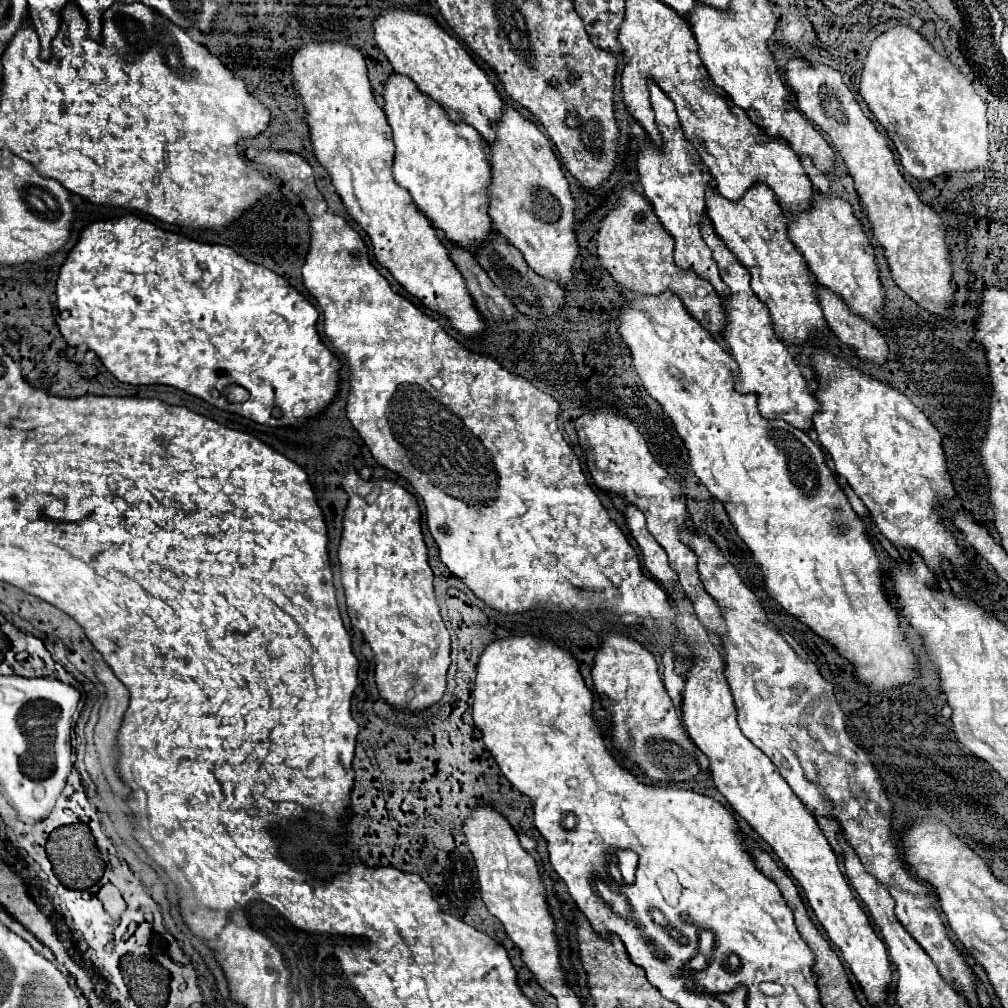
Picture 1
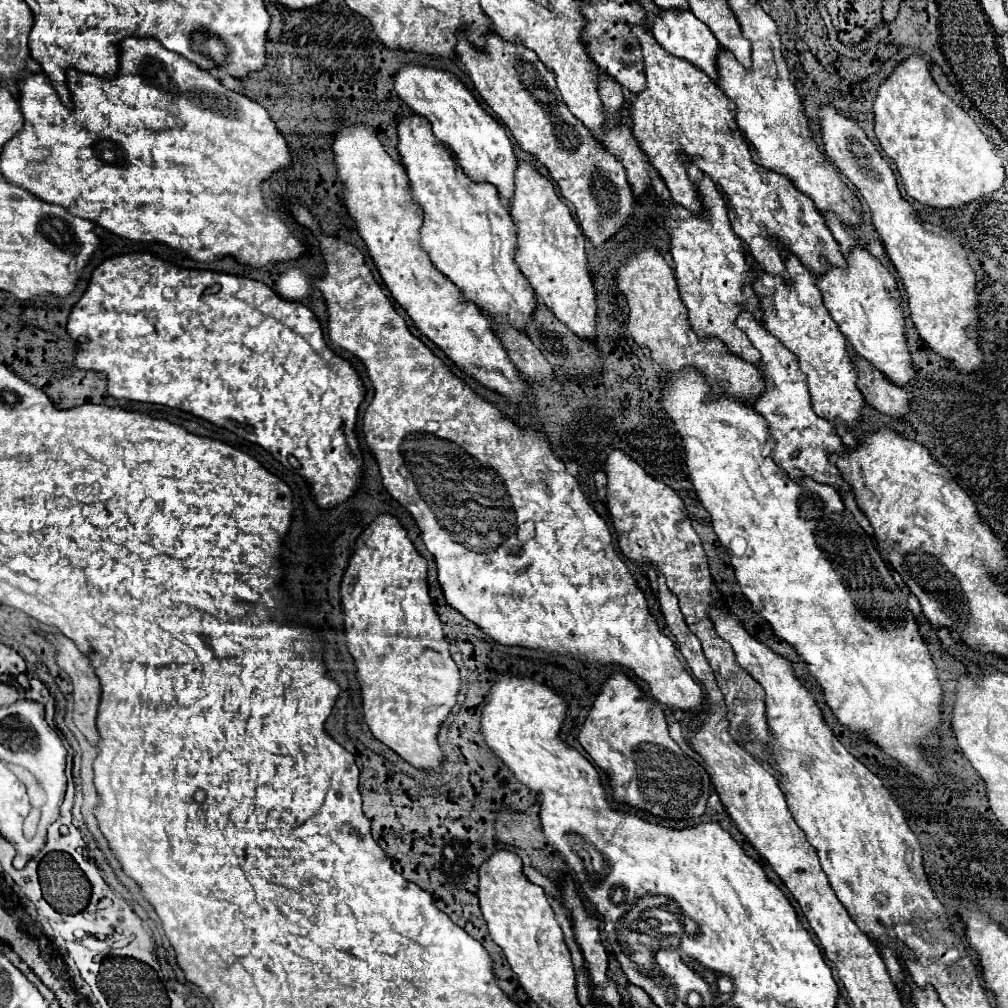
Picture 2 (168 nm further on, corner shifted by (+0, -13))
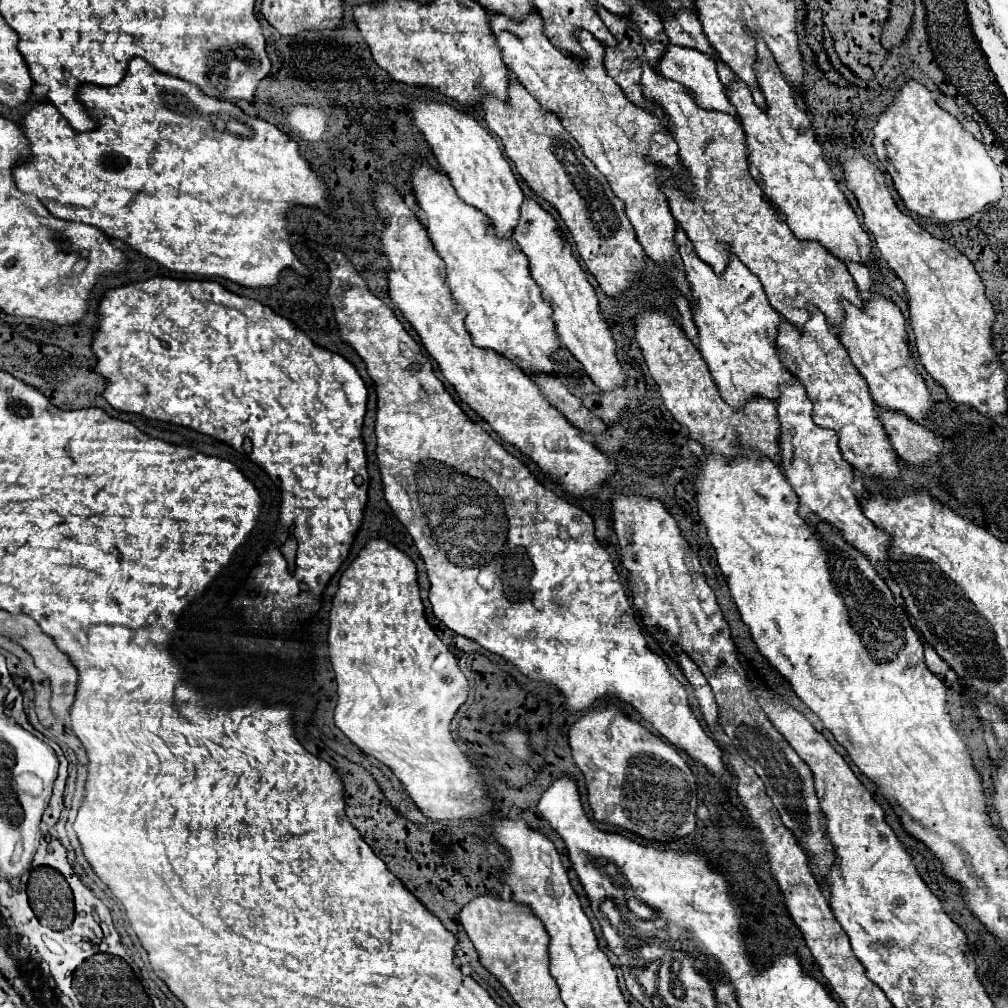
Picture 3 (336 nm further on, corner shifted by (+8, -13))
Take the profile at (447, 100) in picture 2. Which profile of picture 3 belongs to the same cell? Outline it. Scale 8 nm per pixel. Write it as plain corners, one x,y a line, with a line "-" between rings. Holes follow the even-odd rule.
436,100
412,104
412,114
416,126
422,130
438,162
442,164
444,174
450,178
456,194
468,206
478,208
492,220
496,236
508,238
520,218
524,194
496,138
486,128
482,128
470,114
454,110
448,104
440,104

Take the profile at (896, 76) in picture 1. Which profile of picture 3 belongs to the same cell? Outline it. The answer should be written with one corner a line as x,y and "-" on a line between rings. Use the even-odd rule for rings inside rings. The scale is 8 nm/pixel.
914,80
906,82
896,94
894,102
880,114
874,126
872,146
886,172
892,176
894,188
898,190
900,198
904,200
904,206
910,212
948,224
948,222
968,220
984,206
994,204
996,200
1002,198
1000,172
992,162
992,158
988,156
984,144
978,142
970,132
966,132
964,126
954,116
942,110
932,98
928,88
924,88

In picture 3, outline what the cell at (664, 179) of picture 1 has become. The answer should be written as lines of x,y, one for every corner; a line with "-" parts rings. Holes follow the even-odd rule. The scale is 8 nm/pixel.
684,246
680,248
680,256
692,296
698,302
692,308
700,338
698,350
708,364
722,398
728,400
734,410
744,410
746,400
752,398
752,394
776,402
780,396
780,384
790,382
792,372
778,358
776,336
782,318
768,304
760,280
744,268
736,256
730,258
722,276
714,274
706,262
702,262
694,252
688,252

